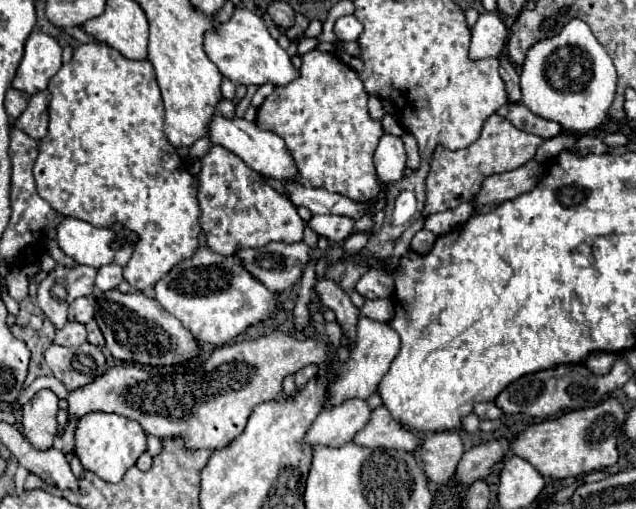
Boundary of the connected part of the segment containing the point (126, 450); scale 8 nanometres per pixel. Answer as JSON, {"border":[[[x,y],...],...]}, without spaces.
{"border":[[[87,413],[79,419],[79,427],[75,431],[75,455],[81,459],[83,467],[93,471],[97,477],[109,483],[117,483],[123,479],[125,471],[135,465],[135,461],[147,449],[145,431],[141,425],[129,417],[121,417],[117,413]]]}

